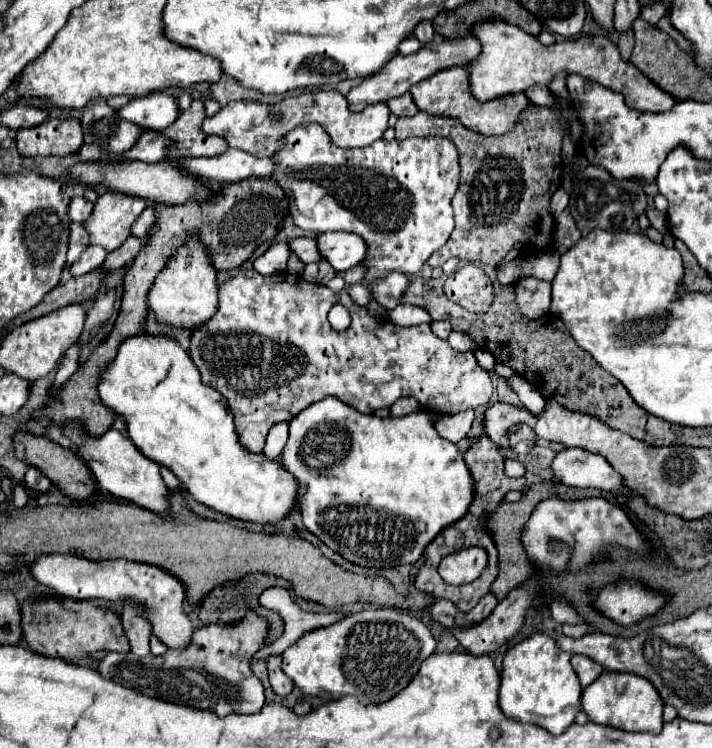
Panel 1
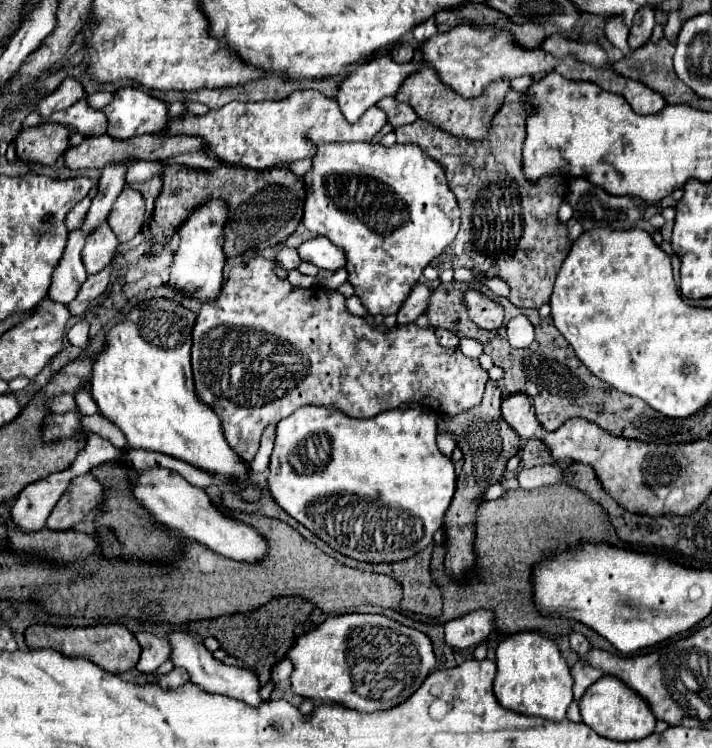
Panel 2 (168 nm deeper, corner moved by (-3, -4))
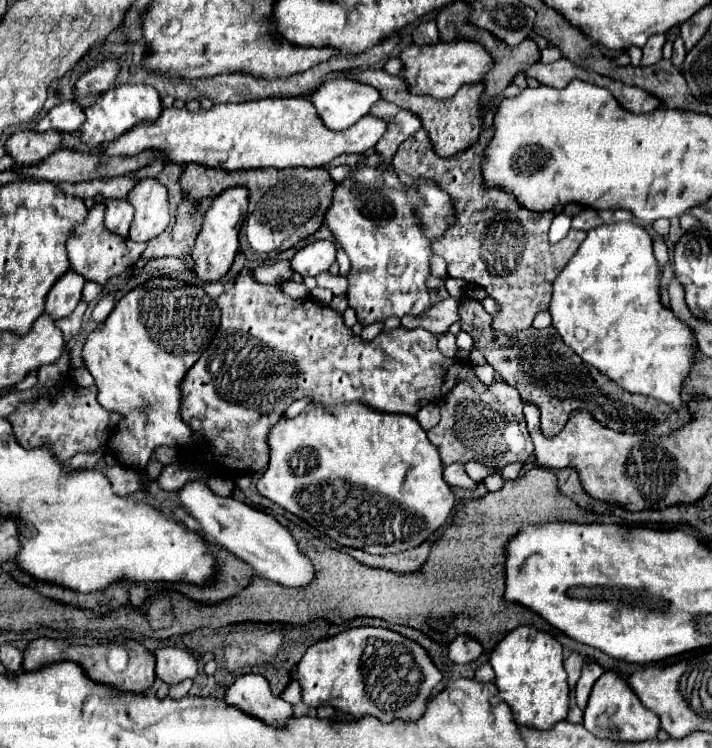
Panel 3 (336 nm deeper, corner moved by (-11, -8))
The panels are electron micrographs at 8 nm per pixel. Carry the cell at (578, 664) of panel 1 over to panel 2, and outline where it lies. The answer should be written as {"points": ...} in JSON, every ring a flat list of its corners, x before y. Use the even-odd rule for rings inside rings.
{"points":[[578,661,578,663,572,667,572,677,574,677,574,689,572,689,572,691,574,691,574,699,580,701,580,697,584,695,584,691,586,691,592,683,596,683,602,675,604,675,602,669,592,667,592,665,586,663,586,661]]}

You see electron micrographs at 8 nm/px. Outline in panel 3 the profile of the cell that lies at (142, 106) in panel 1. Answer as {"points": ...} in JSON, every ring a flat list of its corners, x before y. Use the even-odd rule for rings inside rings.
{"points":[[118,85,98,97,92,107,84,109,86,121,80,127,82,141,88,147,102,147,102,143,112,143,120,135,128,133,134,125,144,121,156,121,162,115,162,101,154,87,150,85]]}

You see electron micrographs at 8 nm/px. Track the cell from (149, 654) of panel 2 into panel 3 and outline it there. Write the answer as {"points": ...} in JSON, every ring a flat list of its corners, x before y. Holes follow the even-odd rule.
{"points":[[164,647,156,653,156,677,166,681,168,685,180,683,184,679,194,679,198,673,196,657,178,647]]}

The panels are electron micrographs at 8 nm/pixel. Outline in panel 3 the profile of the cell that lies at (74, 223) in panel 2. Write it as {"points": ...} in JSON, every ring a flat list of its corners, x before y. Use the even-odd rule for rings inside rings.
{"points":[[96,203,94,207,90,207,84,221,80,221,80,225,72,229,72,235,66,241,71,268,84,275,88,281,96,281,100,285,106,285,108,279,130,269,146,249,146,243,134,243,130,239,122,239,118,235,108,233,104,227,104,211,106,211,104,203]]}

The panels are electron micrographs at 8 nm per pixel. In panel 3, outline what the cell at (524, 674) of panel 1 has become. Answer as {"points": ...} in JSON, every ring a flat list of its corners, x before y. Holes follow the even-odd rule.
{"points":[[516,627,512,633,508,633,492,651,490,665,496,673,496,687,500,701,508,703,514,715,514,721,524,727,532,729,550,729,554,723,564,721,570,711,570,689,568,689,568,677,562,663,562,645,548,633,538,631,536,627]]}

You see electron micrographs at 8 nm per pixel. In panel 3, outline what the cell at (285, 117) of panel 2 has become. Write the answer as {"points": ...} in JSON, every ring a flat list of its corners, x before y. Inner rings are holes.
{"points":[[268,97,268,99,258,99,258,101,248,101,248,103,226,103,226,105,214,105,210,109,164,109,160,119,154,123,146,125,136,125,136,129,124,133,120,141,112,141,112,145,102,147,106,155,136,155,146,149,156,149,168,153,168,161,172,163,198,163,198,165,208,165,210,169,258,169,258,167,276,167,276,169,286,169,286,167,326,167,334,157,344,155,344,153,364,153,370,147,374,147,380,137,386,131,386,123,374,115,366,115,360,119,356,125,344,129,344,131,332,131,328,129,322,121,320,115,316,113,316,107,312,105,310,99,306,97]]}

